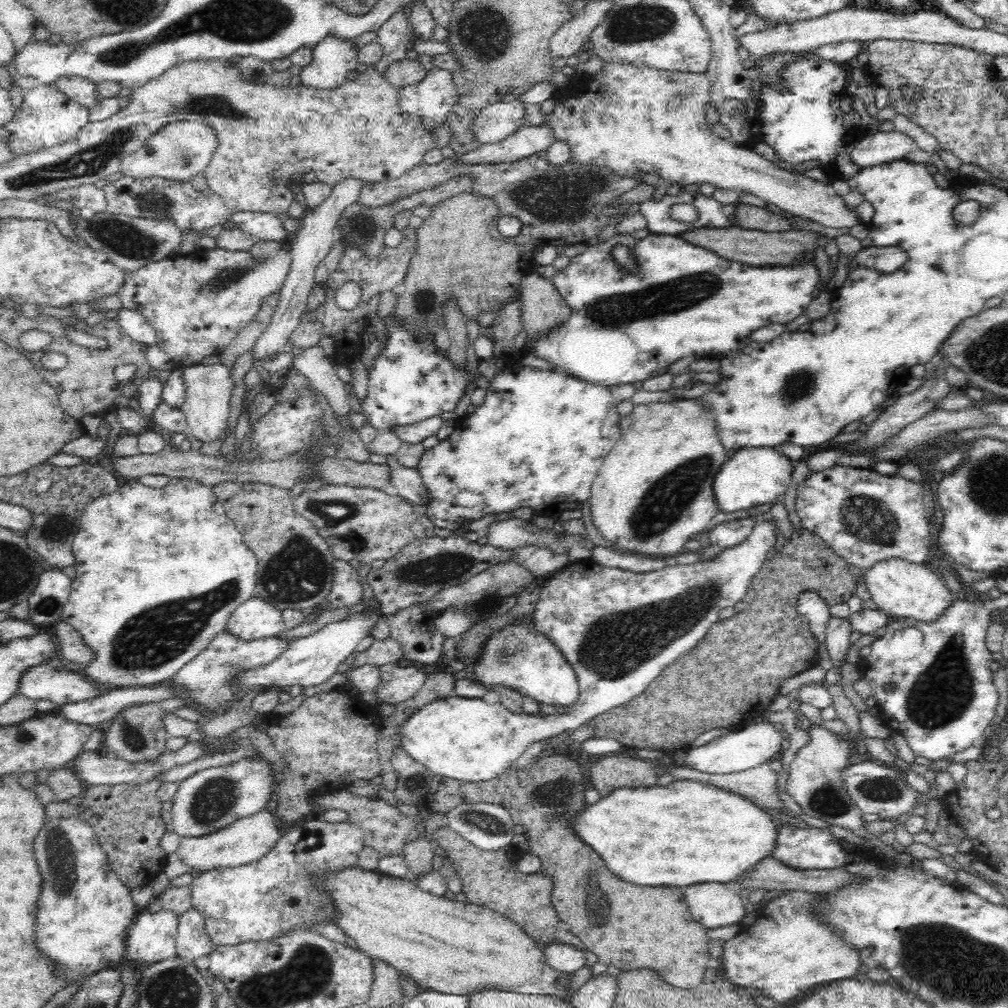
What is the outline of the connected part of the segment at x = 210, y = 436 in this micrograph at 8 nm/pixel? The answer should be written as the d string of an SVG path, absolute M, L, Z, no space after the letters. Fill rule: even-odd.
M221 362L183 367L182 370L184 370L184 383L186 383L186 401L181 410L187 421L189 435L207 445L218 441L226 432L230 417L231 394L235 387L231 370Z

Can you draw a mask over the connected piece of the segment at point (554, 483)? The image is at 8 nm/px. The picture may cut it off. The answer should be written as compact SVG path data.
M522 365L516 372L514 370L500 370L490 381L482 405L477 407L472 415L456 419L455 429L448 436L448 439L424 452L416 469L421 474L431 496L431 503L428 508L425 508L426 516L432 521L434 527L452 531L460 528L464 522L471 523L480 520L486 514L512 512L523 506L532 506L535 512L534 518L550 516L557 519L564 511L579 509L582 502L588 500L590 496L593 480L604 462L604 457L608 456L608 453L612 451L612 448L615 448L617 441L621 438L618 427L620 418L621 416L617 412L617 403L609 393L608 387L600 384L588 384L578 378L564 378L558 372L546 372L546 370L539 370L530 365Z

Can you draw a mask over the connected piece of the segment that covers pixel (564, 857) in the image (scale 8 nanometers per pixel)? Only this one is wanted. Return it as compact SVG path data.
M547 753L541 755L524 770L512 767L498 778L486 782L462 782L432 775L432 781L423 800L430 812L450 812L462 803L487 802L503 806L511 815L513 822L523 826L523 832L529 839L530 852L536 854L542 861L541 871L544 875L552 878L554 888L551 899L560 921L572 928L572 934L580 938L588 952L596 954L599 962L614 964L622 971L652 968L671 986L679 988L698 986L710 960L707 928L692 920L689 910L686 910L685 897L678 888L660 888L660 886L638 888L636 884L628 884L620 880L616 874L612 874L592 847L580 840L573 829L573 818L588 806L585 801L588 787L588 776L582 765L562 755Z

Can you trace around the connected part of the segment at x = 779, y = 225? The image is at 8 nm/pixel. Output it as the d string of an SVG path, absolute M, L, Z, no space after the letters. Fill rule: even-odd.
M748 203L735 204L732 214L733 226L748 230L782 231L792 229L792 225L773 214L767 208L761 208Z

